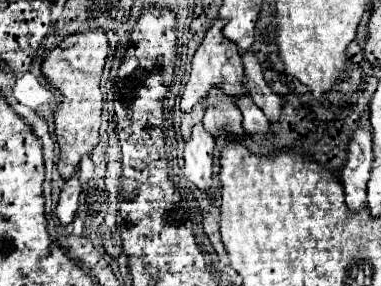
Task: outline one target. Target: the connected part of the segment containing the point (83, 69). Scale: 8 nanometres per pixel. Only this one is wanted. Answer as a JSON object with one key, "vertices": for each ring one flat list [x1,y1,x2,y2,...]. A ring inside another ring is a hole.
{"vertices":[[97,27,97,29,85,29,79,33,67,35,61,41,61,45,51,49,43,61,43,67,41,67,43,75,63,95,61,105,55,109,55,137,61,147,61,161,57,167,63,177,71,177,77,171,81,157,85,153,91,153,93,147,99,143,99,123,101,123,101,105,103,105,99,81,101,81,107,51,109,51,109,43,107,43,105,29]]}

